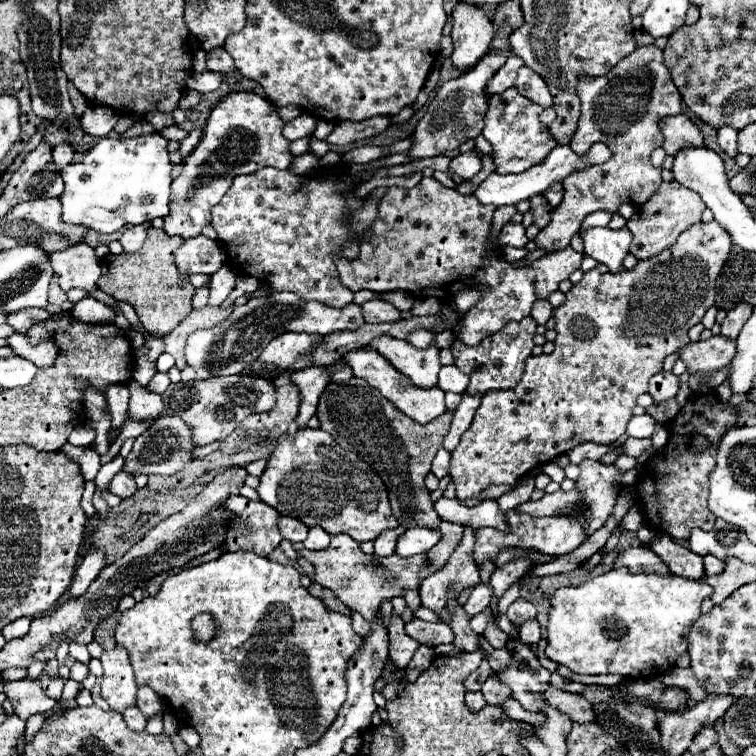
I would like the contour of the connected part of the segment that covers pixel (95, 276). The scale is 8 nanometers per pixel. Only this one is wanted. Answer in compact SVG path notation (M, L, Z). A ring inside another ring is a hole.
M75 244L63 252L51 254L51 266L59 276L59 286L65 292L73 288L81 288L89 296L97 292L101 266L95 250L89 244Z

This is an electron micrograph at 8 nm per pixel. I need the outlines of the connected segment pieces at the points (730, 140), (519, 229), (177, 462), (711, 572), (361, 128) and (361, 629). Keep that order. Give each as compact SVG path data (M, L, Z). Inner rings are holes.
M729 124L721 126L721 128L717 130L717 144L721 146L721 150L723 150L727 156L735 158L735 156L739 154L739 152L737 152L737 130L735 130L733 126L729 126Z
M505 224L505 228L499 234L499 244L509 244L515 248L523 248L529 242L529 238L525 236L525 228L521 224L513 226L513 224Z
M161 416L157 418L141 436L135 438L133 450L129 458L125 460L127 472L135 474L177 474L181 472L191 460L193 450L197 446L193 444L193 432L189 432L189 426L179 416Z
M705 556L703 562L705 562L705 574L707 576L717 576L717 574L721 574L725 570L725 562L717 560L713 556Z
M373 116L369 120L361 120L361 122L337 122L335 130L329 134L327 142L329 144L349 144L355 140L363 140L369 136L375 136L379 132L383 132L385 128L389 128L391 124L391 116Z
M352 611L350 618L355 632L361 636L366 636L371 628L371 625L358 612Z

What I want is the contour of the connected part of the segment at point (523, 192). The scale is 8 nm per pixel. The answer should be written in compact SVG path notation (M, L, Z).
M601 142L589 146L589 150L587 150L585 154L581 154L581 156L577 156L577 154L571 150L571 146L567 146L567 144L561 146L561 144L559 144L559 146L555 146L555 148L551 150L551 154L549 154L543 162L535 164L533 168L529 168L529 170L525 170L525 172L521 172L521 174L503 174L503 176L501 176L501 174L495 174L495 172L493 172L485 182L481 182L481 184L477 186L477 190L473 192L473 196L475 196L483 206L487 206L487 204L493 204L495 208L499 208L499 206L515 206L515 204L519 204L521 200L529 200L531 196L545 194L553 184L563 182L569 174L573 174L573 172L577 172L577 170L581 170L581 168L597 166L597 164L607 162L611 156L613 156L613 152L609 150L609 146L605 146L605 144L601 144Z

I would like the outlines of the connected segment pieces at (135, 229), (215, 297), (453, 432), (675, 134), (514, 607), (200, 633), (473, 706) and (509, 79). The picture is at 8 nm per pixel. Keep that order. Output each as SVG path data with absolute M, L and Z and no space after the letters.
M131 226L131 228L127 228L127 232L119 238L119 242L121 242L121 246L123 246L125 252L137 252L137 250L141 248L145 236L147 236L147 228L145 228L145 226Z
M223 266L219 272L215 272L211 276L211 284L209 284L209 304L207 306L219 306L235 288L237 282L237 274L233 272L231 266Z
M469 394L463 396L461 404L455 410L455 416L453 416L453 422L451 422L451 430L449 430L449 434L445 436L445 442L443 442L443 448L447 452L453 452L453 448L457 448L463 432L469 428L471 420L473 420L475 410L479 408L479 402L481 402L479 396L469 396Z
M685 114L667 116L665 120L659 122L659 128L665 138L663 150L667 150L667 154L671 154L671 156L675 156L679 152L679 148L705 146L699 126Z
M519 598L517 602L513 602L509 608L507 608L507 618L515 624L515 626L521 626L523 622L527 620L533 620L537 614L535 606L523 598Z
M197 616L195 620L193 620L193 628L195 628L195 632L197 632L197 640L211 640L213 638L213 634L215 634L215 626L213 626L213 620L211 620L211 616Z
M481 691L466 692L465 703L469 706L469 709L474 712L481 710L481 708L484 708L487 704Z
M511 54L511 56L509 56L509 60L507 60L507 64L503 64L503 66L499 68L499 72L497 72L497 74L493 74L493 76L489 78L489 86L485 88L487 98L489 98L489 96L493 96L493 94L497 94L497 92L507 90L509 86L513 86L515 76L517 76L517 68L519 68L521 64L523 64L523 60Z

